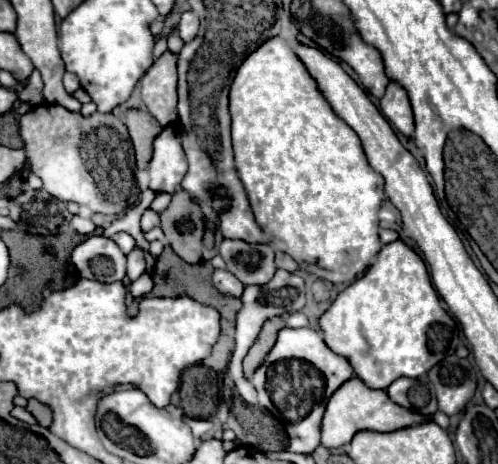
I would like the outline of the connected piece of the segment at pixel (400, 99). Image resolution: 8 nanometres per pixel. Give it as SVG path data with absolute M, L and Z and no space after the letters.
M390 81L390 85L386 87L384 97L380 99L380 109L382 109L384 117L400 133L412 137L412 133L414 133L414 115L412 115L408 93L406 93L406 89L400 83Z

